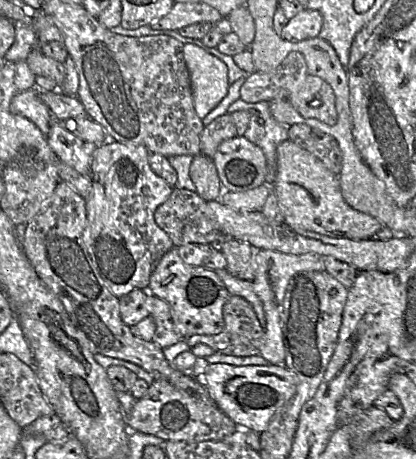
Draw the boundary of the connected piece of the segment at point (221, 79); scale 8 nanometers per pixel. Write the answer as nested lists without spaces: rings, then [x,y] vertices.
[[[185,44],[183,55],[190,74],[194,109],[202,120],[228,92],[228,67],[194,44]]]

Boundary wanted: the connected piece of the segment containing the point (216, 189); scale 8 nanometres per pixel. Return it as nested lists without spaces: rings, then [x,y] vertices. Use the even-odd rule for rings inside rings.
[[[202,153],[193,157],[189,176],[195,192],[205,201],[218,199],[224,191],[213,161]]]

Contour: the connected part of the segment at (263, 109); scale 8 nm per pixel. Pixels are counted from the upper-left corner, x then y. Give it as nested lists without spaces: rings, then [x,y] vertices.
[[[240,98],[228,107],[227,112],[233,114],[241,110],[250,113],[248,129],[243,136],[263,151],[267,162],[266,184],[271,184],[276,169],[277,146],[289,139],[289,127],[273,118],[270,102],[247,103]]]

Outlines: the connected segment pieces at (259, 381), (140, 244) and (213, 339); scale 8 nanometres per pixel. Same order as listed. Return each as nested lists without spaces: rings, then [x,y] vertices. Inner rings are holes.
[[[209,364],[202,381],[212,400],[241,429],[262,433],[276,411],[292,396],[296,374],[284,365]]]
[[[115,140],[98,145],[92,154],[92,189],[85,199],[87,217],[82,241],[98,274],[117,298],[134,289],[148,290],[157,262],[174,247],[167,233],[154,220],[155,210],[170,197],[173,187],[153,172],[149,156],[150,152],[142,145],[126,145]]]
[[[230,295],[223,306],[224,327],[215,335],[192,335],[185,339],[190,348],[198,343],[225,355],[246,357],[258,355],[265,331],[251,304],[237,295]]]

